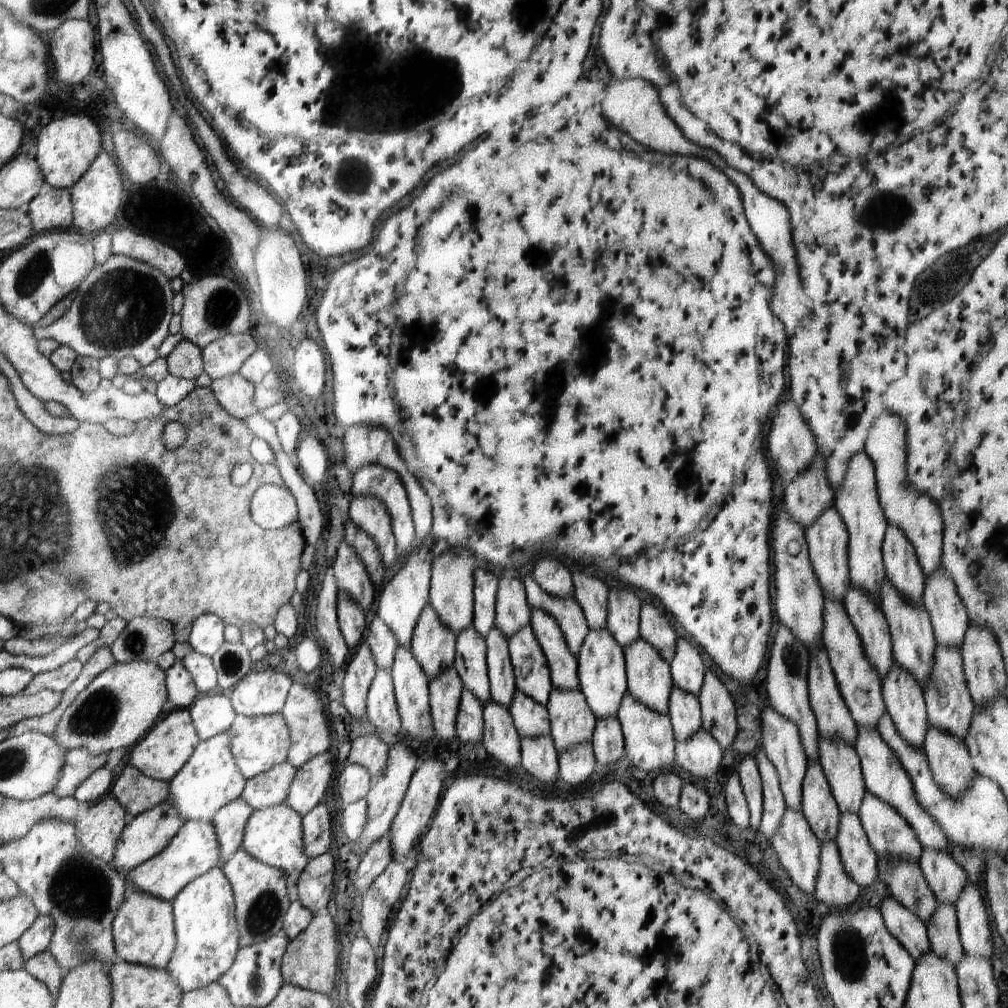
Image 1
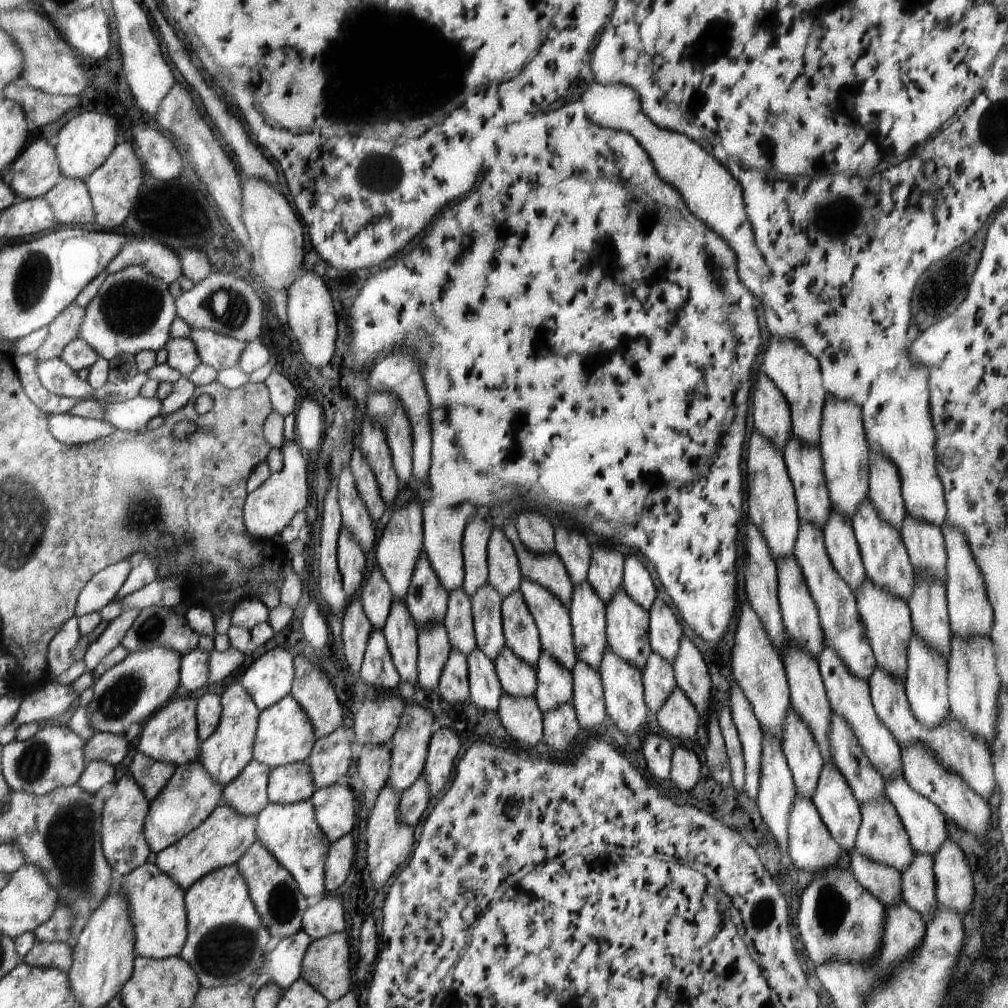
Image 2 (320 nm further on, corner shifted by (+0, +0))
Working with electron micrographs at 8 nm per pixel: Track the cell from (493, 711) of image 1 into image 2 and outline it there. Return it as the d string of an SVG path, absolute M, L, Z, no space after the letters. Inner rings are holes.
M477 646L467 656L469 698L477 708L496 712L503 690L494 663Z

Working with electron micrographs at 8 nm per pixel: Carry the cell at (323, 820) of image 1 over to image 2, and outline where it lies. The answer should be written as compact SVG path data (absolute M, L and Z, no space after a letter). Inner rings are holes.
M333 785L316 790L310 801L317 813L317 823L330 842L337 841L354 828L354 794L348 788Z

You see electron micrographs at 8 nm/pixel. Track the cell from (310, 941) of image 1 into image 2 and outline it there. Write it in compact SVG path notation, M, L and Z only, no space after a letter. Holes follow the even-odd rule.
M334 933L311 942L303 957L301 978L330 1002L336 1002L349 993L350 950L346 933Z

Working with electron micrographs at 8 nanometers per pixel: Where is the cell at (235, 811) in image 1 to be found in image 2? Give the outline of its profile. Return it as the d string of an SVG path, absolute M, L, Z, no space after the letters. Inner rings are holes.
M253 759L246 769L224 787L221 804L231 806L243 815L257 815L268 805L268 784L272 770Z

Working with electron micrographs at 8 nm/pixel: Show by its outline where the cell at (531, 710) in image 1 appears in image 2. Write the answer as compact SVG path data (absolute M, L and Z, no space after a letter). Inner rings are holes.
M510 647L501 648L501 653L498 653L493 663L504 693L512 696L530 696L535 693L535 668L517 657Z

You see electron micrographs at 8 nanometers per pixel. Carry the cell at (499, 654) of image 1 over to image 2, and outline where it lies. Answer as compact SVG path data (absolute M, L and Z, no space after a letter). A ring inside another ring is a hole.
M489 583L479 586L471 598L477 647L494 662L505 647L501 604L503 596Z

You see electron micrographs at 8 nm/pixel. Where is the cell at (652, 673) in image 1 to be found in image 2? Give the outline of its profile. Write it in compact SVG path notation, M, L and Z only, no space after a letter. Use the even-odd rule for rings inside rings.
M620 587L605 604L605 635L607 644L618 657L634 665L640 672L645 667L651 646L648 640L649 612L636 604Z

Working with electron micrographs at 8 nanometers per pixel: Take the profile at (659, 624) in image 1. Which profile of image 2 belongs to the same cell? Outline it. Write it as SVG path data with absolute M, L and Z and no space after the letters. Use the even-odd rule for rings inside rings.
M636 555L623 557L622 587L636 604L649 612L657 595L656 588L650 578L650 573Z

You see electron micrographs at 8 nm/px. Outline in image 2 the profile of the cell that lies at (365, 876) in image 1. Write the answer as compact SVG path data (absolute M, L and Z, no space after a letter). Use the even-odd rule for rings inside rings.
M424 772L409 786L399 798L399 817L413 829L422 820L428 802L430 802L431 788L425 779Z

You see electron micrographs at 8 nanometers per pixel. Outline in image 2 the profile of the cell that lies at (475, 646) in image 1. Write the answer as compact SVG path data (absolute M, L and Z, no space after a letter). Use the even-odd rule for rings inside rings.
M461 586L448 593L447 609L442 623L452 648L459 650L467 658L476 648L477 642L471 598Z

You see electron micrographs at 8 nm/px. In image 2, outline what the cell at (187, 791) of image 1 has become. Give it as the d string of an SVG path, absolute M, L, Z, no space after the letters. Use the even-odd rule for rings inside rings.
M240 682L231 684L220 698L223 706L221 722L216 732L201 744L200 762L209 771L210 776L225 787L230 782L234 782L246 769L249 762L254 759L253 748L256 744L261 711Z

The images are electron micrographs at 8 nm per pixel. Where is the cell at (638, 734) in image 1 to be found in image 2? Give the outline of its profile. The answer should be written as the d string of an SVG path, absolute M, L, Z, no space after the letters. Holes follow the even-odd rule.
M610 646L605 648L605 653L602 653L601 665L597 671L603 684L607 719L628 736L634 733L642 736L646 730L649 710L644 700L641 672L634 665L618 657Z

